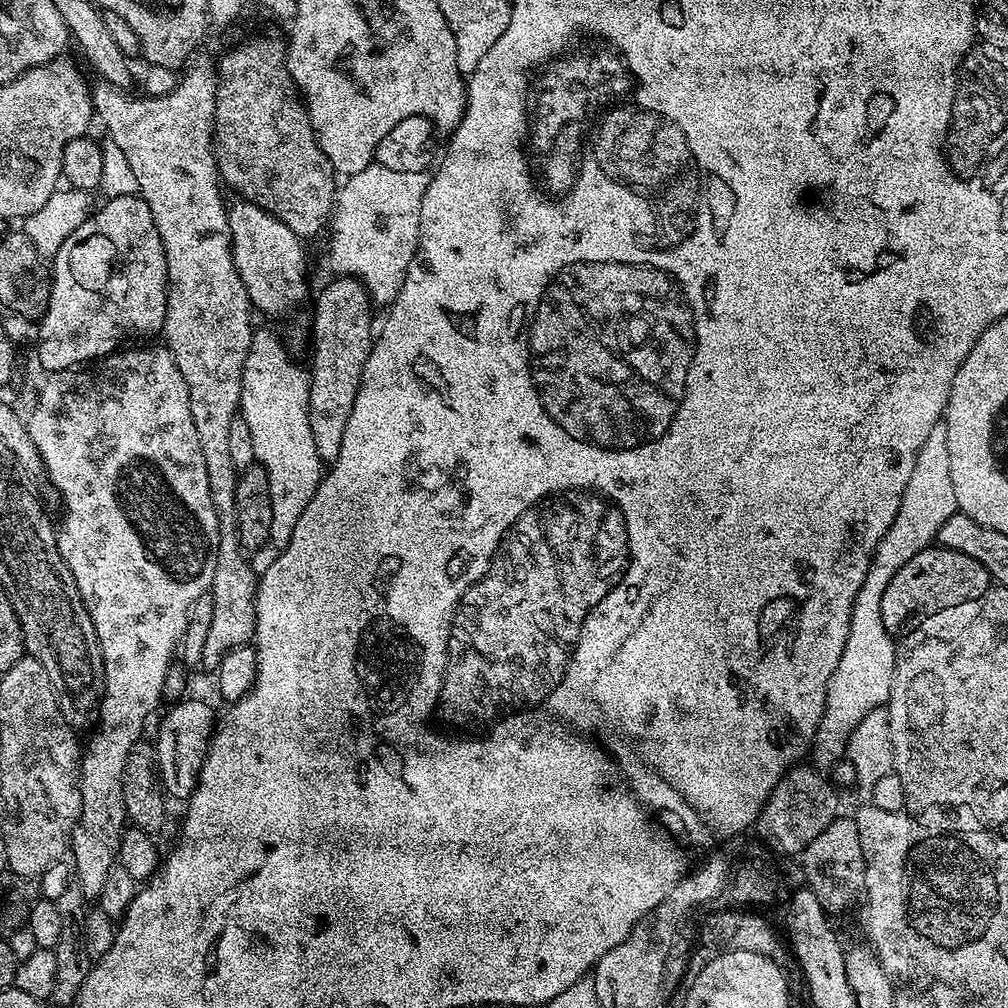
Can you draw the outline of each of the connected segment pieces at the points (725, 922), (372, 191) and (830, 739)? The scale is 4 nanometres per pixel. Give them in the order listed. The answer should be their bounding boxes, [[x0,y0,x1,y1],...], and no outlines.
[[688,910,806,997],[328,162,429,305],[814,422,958,764]]

